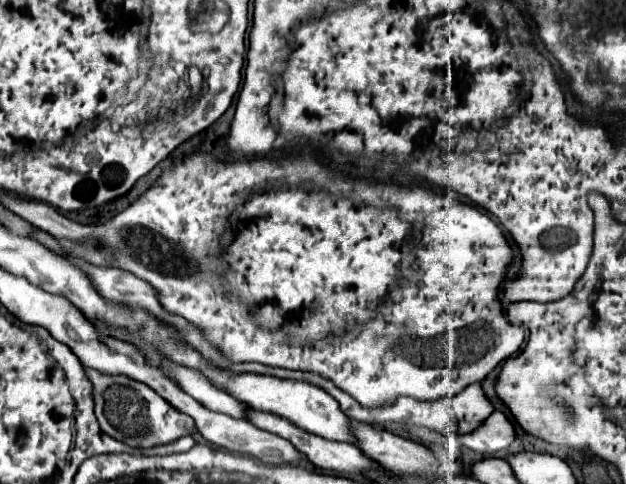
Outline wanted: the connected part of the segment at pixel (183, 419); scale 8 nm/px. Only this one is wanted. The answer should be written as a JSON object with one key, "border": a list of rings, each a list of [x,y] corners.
{"border":[[[86,370],[90,382],[94,384],[94,404],[96,418],[108,436],[132,446],[132,448],[150,448],[158,444],[170,444],[182,436],[194,434],[196,424],[188,414],[174,410],[164,398],[160,398],[152,388],[142,382],[132,382],[130,378],[108,378],[96,374],[96,370]]]}

